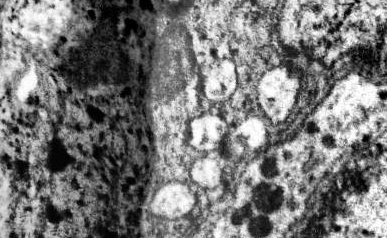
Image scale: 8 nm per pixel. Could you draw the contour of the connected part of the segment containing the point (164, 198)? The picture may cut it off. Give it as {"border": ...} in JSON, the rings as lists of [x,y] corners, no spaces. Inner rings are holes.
{"border":[[[171,181],[155,191],[155,197],[151,201],[151,213],[163,219],[181,219],[193,211],[195,203],[197,197],[187,183]]]}

